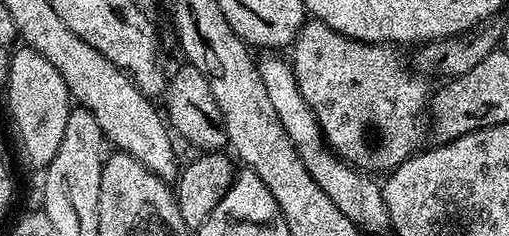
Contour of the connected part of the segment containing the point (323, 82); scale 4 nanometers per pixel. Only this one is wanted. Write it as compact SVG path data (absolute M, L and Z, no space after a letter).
M312 18L305 22L300 28L300 32L296 35L296 39L293 40L290 45L290 51L292 51L292 56L290 55L292 73L298 82L298 90L302 92L302 98L306 98L310 110L314 110L314 114L318 118L318 126L322 130L325 140L328 141L329 148L331 148L340 159L345 160L346 163L352 165L353 168L365 174L376 174L372 172L391 174L396 167L421 151L423 144L420 143L423 142L424 136L426 140L430 132L430 124L426 119L426 113L430 108L430 88L428 92L429 81L413 71L409 61L407 64L407 62L396 53L399 51L397 51L395 47L387 44L367 44L366 42L355 40L349 36L343 36L334 30L330 30L330 26L326 26L322 21Z

